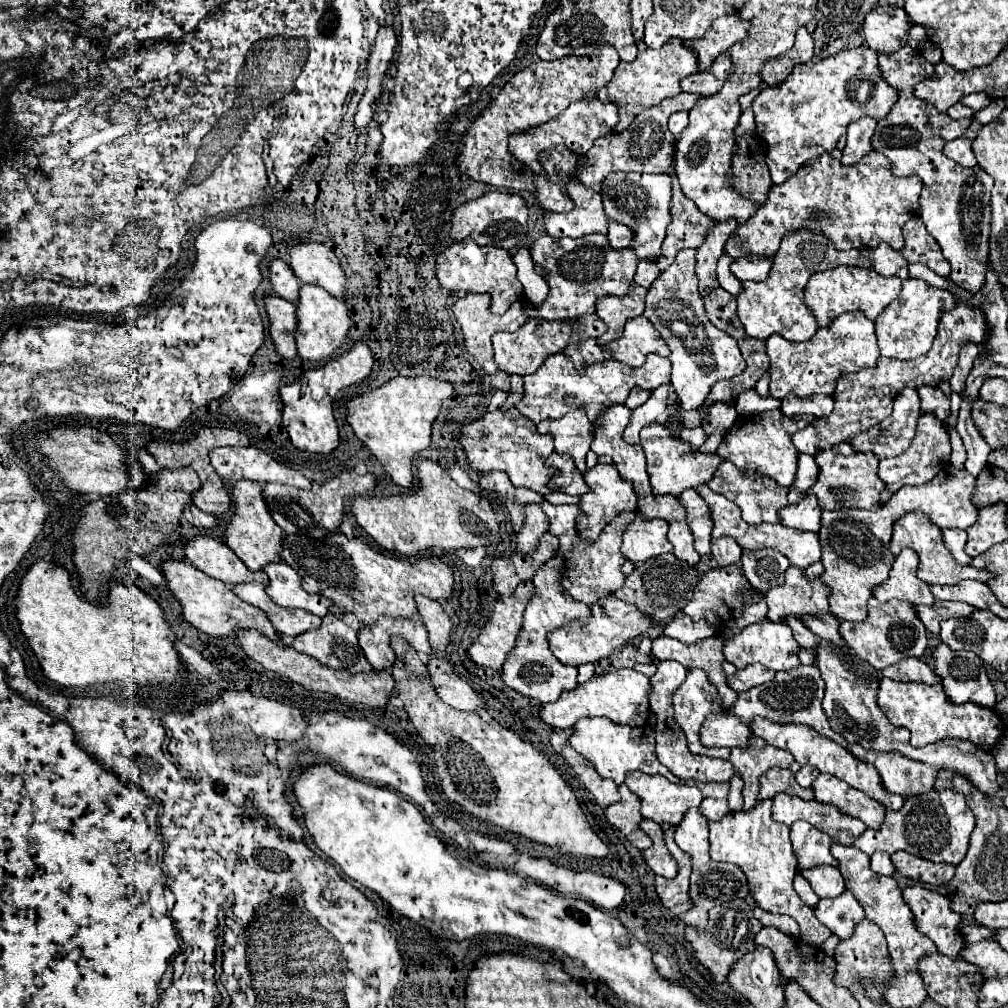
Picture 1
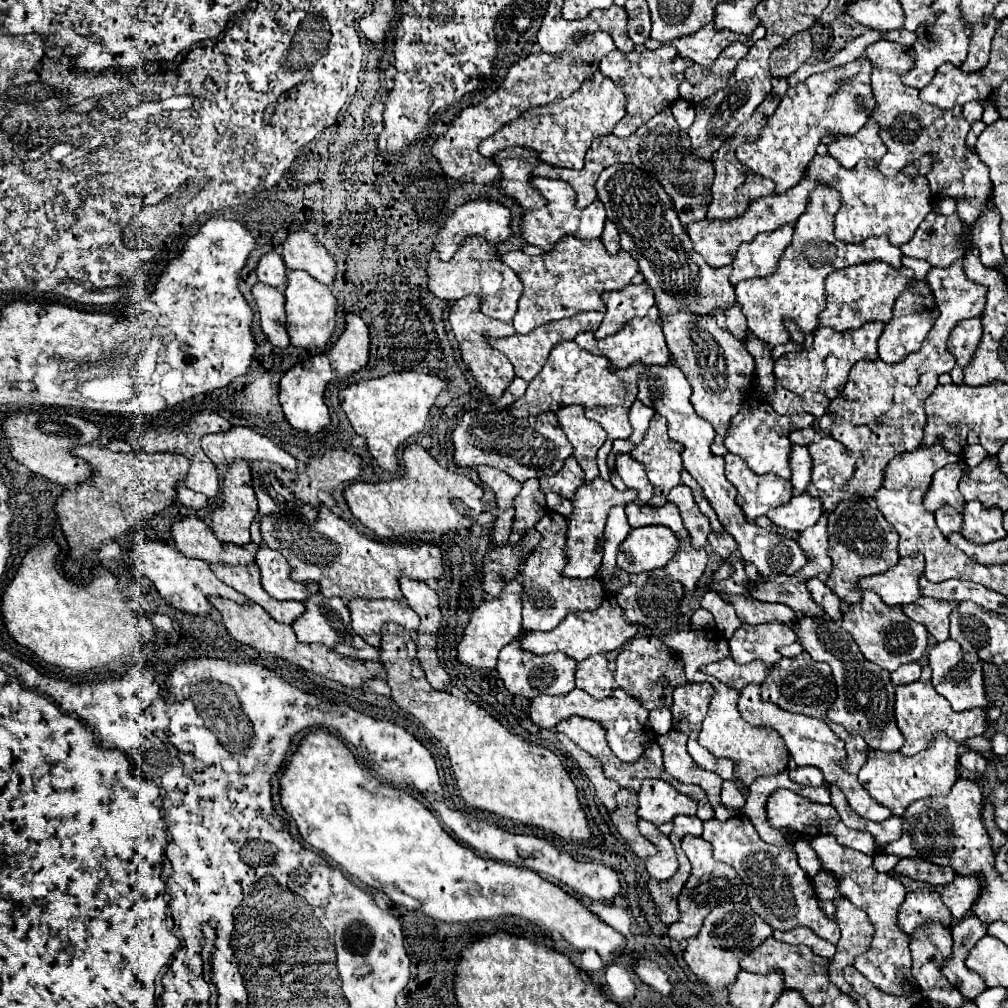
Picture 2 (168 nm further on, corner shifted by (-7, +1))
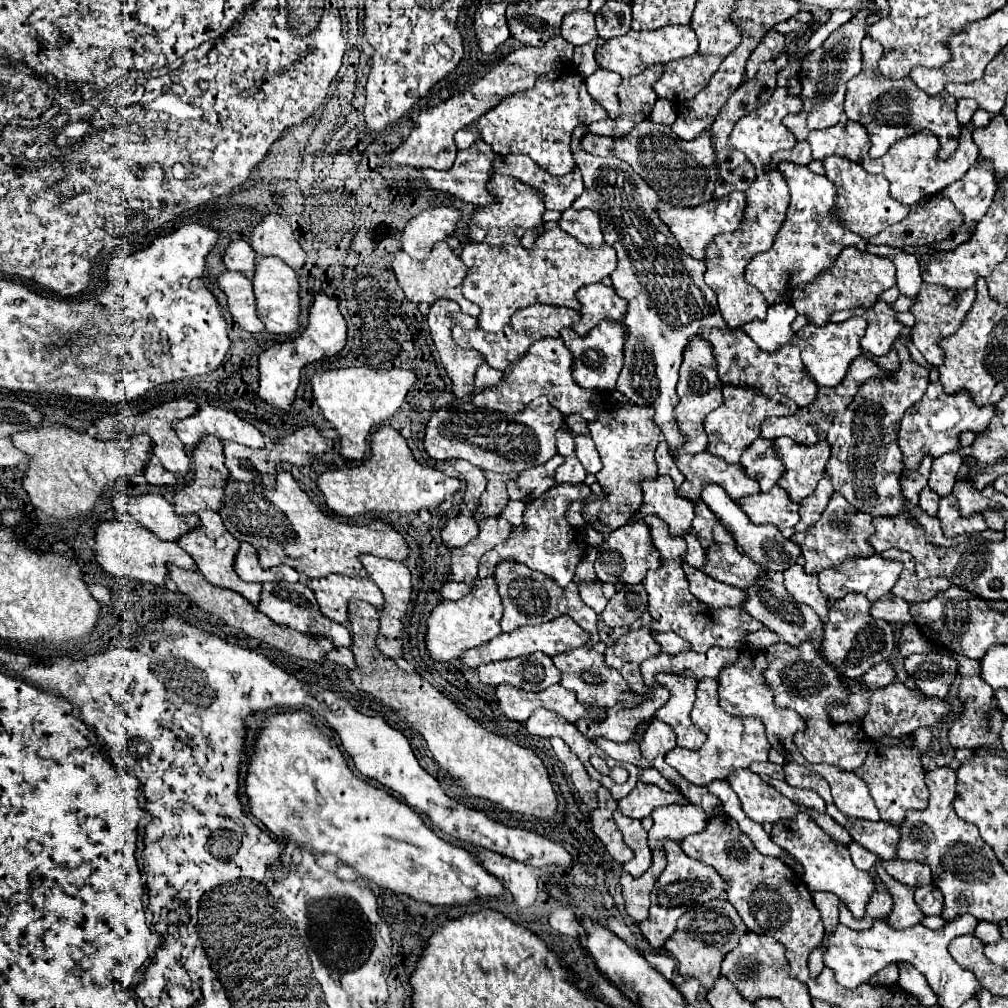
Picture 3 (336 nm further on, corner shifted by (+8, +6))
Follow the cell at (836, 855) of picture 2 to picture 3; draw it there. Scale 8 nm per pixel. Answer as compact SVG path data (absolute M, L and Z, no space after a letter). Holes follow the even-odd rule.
M797 813L791 819L779 819L773 823L773 831L769 835L773 843L783 847L787 853L791 853L801 865L803 865L803 881L807 883L809 891L831 891L839 899L843 899L853 913L855 919L863 919L865 915L865 903L869 901L869 895L875 891L873 877L865 871L859 871L845 845L833 841L815 821L809 813Z

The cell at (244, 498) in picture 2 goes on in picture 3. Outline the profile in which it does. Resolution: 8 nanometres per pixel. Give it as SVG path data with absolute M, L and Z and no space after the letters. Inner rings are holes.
M203 435L197 447L193 449L193 481L181 489L175 489L173 493L173 507L179 515L197 513L201 509L213 509L217 511L225 493L225 479L229 479L229 471L223 465L221 455L221 441L213 435Z

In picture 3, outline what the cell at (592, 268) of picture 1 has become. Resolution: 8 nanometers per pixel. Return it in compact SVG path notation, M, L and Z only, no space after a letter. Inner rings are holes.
M545 223L543 233L535 239L531 249L523 245L487 245L467 243L461 253L461 261L467 267L461 291L465 299L475 303L481 313L477 323L483 331L501 331L517 309L533 303L579 309L575 291L583 285L599 283L611 275L617 267L615 249L607 243L589 247L567 235L557 223Z

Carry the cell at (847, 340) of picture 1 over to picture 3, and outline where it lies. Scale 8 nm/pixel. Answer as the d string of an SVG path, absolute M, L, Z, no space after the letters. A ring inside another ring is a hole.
M851 317L845 323L827 323L823 327L809 323L793 335L791 343L801 349L801 359L805 363L805 369L815 379L815 383L819 387L835 387L845 377L849 363L861 353L859 341L861 335L865 333L865 327L867 321L863 317Z

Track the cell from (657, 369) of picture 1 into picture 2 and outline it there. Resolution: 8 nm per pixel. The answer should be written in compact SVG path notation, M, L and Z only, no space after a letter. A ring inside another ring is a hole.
M560 342L552 348L548 362L538 372L538 376L528 384L526 394L510 406L512 414L518 418L540 416L548 412L558 412L564 406L580 404L586 410L586 416L598 422L610 440L628 438L632 434L632 426L628 422L628 412L638 394L638 380L648 372L648 366L636 364L622 370L612 370L610 362L602 356L594 356L584 352L576 342Z

